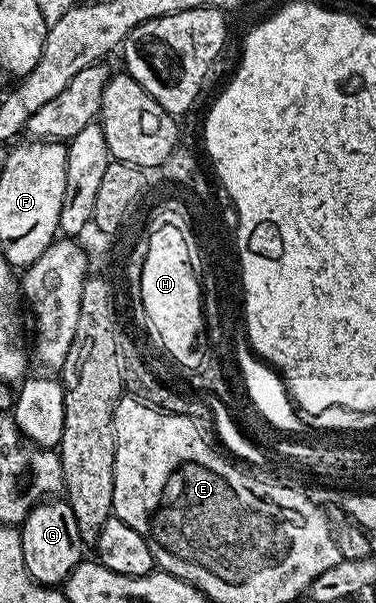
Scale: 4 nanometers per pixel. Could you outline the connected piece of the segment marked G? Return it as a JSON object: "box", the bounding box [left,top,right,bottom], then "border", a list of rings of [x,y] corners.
{"box":[19,499,83,586],"border":[[[49,499],[40,505],[34,505],[33,510],[25,517],[19,532],[23,547],[23,563],[38,585],[60,586],[83,560],[83,542],[68,500]]]}

